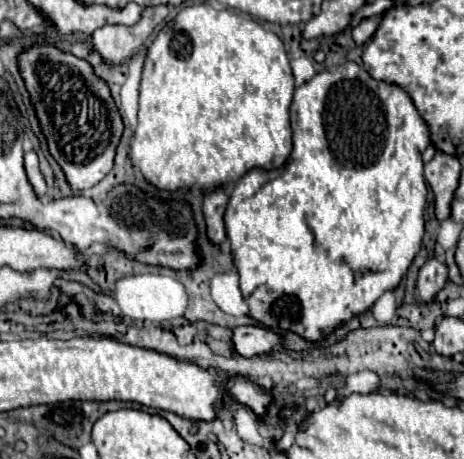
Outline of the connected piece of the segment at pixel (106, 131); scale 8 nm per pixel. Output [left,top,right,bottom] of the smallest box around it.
[18,45,124,191]

